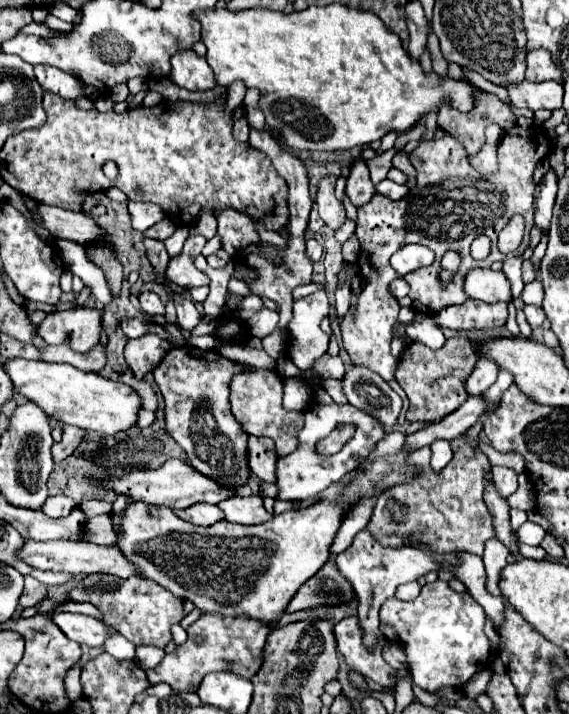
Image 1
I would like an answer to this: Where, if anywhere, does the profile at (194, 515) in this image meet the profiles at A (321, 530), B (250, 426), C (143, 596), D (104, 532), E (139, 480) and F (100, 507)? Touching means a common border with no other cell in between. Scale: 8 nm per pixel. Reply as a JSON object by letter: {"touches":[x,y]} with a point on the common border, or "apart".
{"A":{"touches":[194,522]},"B":"apart","C":"apart","D":"apart","E":{"touches":[195,503]},"F":"apart"}

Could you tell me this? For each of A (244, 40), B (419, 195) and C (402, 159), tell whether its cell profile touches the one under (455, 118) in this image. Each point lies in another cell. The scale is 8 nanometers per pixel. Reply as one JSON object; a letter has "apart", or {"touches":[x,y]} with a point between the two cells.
{"A":{"touches":[458,108]},"B":{"touches":[459,142]},"C":"apart"}

